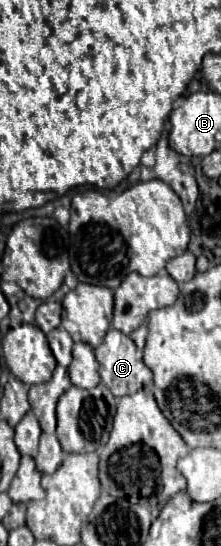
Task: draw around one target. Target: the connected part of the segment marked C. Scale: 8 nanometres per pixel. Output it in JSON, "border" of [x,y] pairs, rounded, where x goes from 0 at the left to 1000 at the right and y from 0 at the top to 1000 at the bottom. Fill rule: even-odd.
{"border":[[[502,601],[484,608],[475,623],[430,637],[430,652],[448,659],[448,703],[430,711],[448,711],[466,718],[511,760],[538,733],[566,722],[611,722],[620,714],[638,714],[656,703],[674,703],[692,696],[683,678],[647,667],[647,645],[611,634],[611,626],[575,612],[538,608],[520,601]]]}

